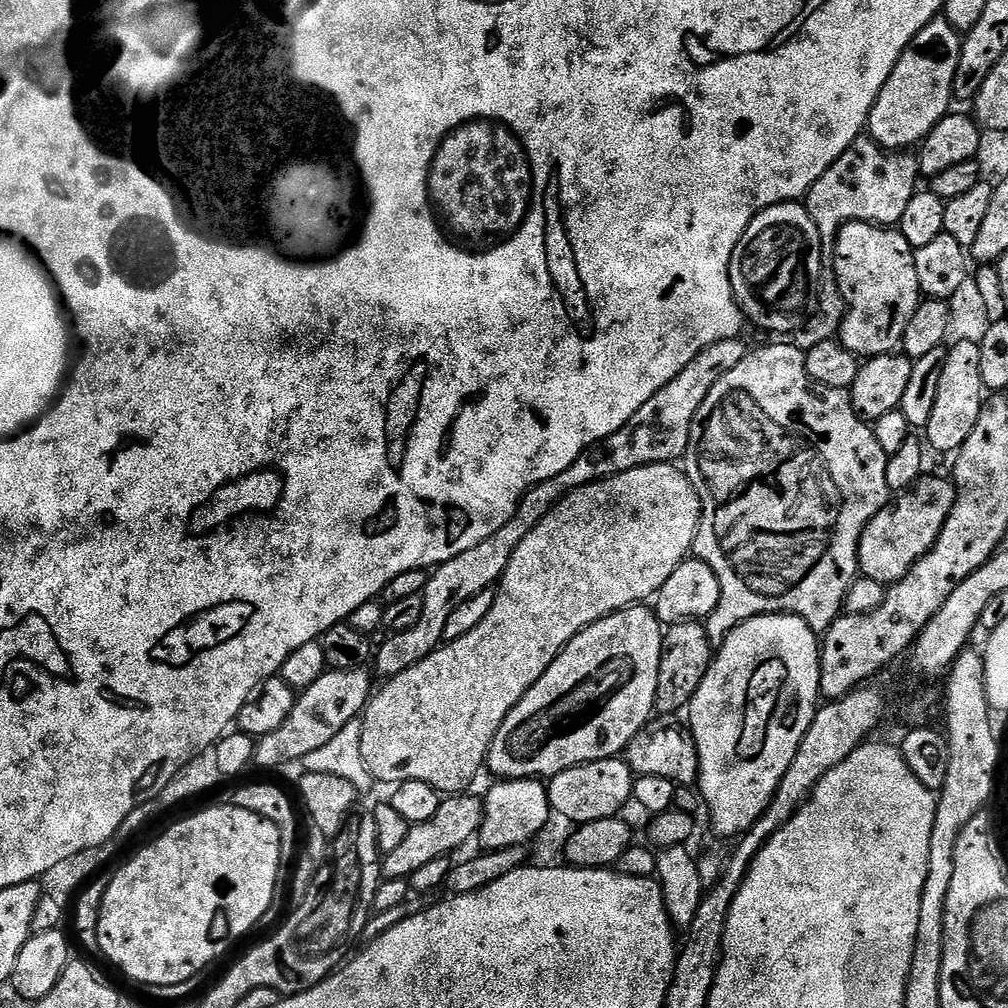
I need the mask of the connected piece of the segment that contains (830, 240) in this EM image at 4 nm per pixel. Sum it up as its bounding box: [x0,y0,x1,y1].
[806,134,921,254]

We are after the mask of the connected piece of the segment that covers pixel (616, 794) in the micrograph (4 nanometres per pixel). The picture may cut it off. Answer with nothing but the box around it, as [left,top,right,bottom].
[546,759,634,826]

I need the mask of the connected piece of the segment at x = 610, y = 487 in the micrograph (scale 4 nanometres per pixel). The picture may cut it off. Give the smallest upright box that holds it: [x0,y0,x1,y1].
[362,463,701,794]

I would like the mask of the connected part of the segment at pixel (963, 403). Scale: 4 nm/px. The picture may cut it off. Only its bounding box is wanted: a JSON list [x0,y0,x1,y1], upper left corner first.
[926,341,986,454]

